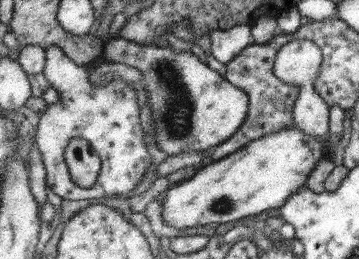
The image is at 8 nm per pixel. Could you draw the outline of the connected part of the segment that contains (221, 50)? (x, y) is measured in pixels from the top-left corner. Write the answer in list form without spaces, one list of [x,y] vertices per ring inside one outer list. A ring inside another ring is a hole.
[[[237,24],[230,29],[215,29],[210,32],[211,53],[215,59],[225,65],[234,61],[249,45],[258,43],[251,24]]]

